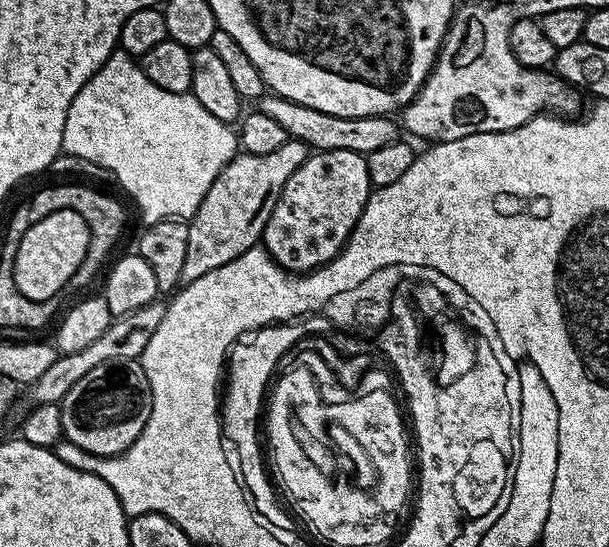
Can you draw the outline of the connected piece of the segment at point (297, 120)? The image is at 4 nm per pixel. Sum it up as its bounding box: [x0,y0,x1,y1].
[255,95,403,155]

